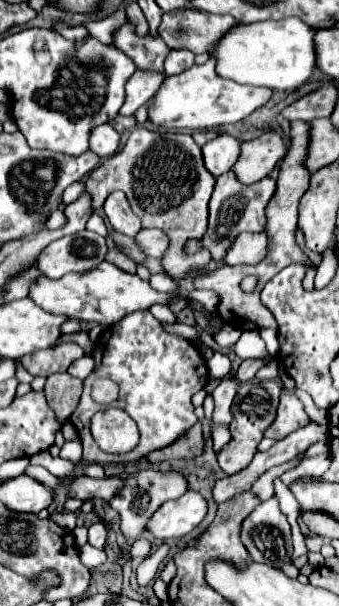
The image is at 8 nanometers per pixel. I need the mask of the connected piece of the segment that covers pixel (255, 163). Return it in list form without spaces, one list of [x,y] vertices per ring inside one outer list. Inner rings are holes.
[[[267,132],[255,140],[241,142],[241,152],[231,172],[241,180],[241,184],[255,184],[269,176],[273,166],[287,154],[285,142],[279,134]]]

